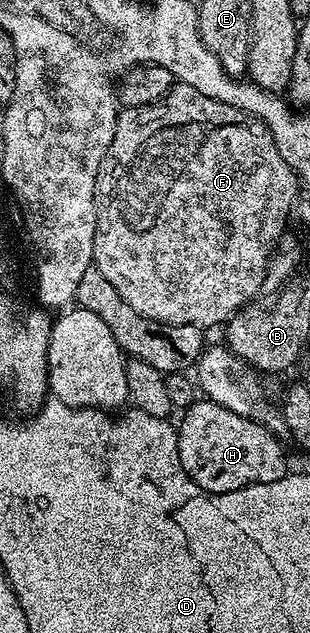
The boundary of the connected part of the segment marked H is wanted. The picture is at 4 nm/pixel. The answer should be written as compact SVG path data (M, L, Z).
M196 400L182 411L181 416L183 419L177 422L181 464L187 475L210 494L224 494L253 484L269 484L289 473L287 454L279 443L282 441L260 422L229 412L229 408L221 408L221 404L210 400Z

